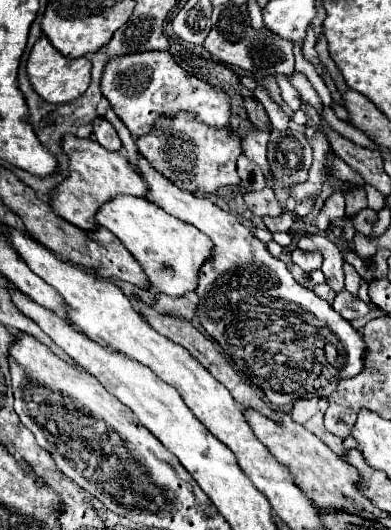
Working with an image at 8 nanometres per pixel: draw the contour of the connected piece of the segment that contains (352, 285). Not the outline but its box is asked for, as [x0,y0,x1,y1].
[344,261,360,295]

